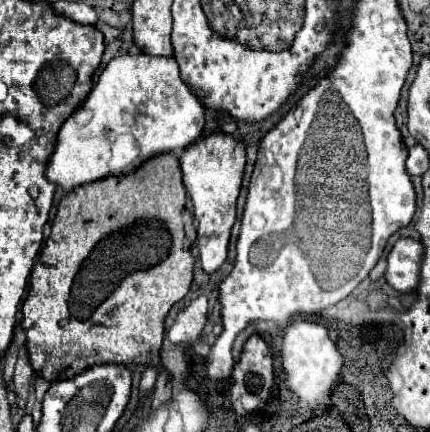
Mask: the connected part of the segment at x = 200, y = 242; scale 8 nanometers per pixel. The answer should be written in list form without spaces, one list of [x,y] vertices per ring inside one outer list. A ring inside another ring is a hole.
[[[208,135],[196,141],[180,157],[184,187],[194,205],[194,217],[198,219],[196,245],[200,251],[200,265],[206,273],[214,273],[228,257],[230,229],[236,221],[236,199],[242,185],[242,173],[246,163],[246,151],[242,143],[236,143],[230,135]]]

